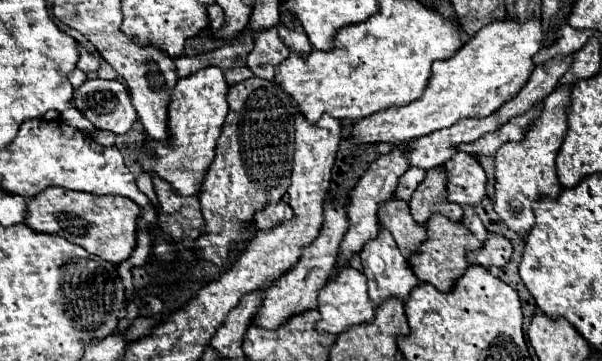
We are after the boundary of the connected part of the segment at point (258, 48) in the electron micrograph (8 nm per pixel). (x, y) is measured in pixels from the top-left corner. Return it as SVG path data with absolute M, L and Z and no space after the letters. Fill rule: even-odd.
M278 28L262 30L256 36L254 50L248 54L248 68L254 72L258 78L274 80L274 70L282 60L290 56L290 50L278 36Z

